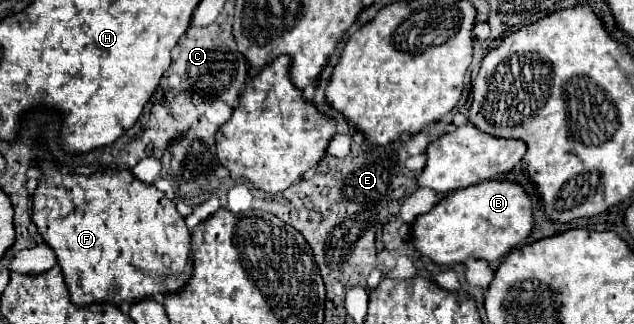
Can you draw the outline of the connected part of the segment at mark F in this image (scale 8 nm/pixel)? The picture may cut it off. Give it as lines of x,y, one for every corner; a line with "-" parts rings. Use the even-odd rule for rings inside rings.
41,161
39,163
41,171
43,171
43,179
39,181
35,193
33,193
33,223
37,225
41,237
45,239
45,243
55,251
57,255
57,263
63,271
63,277
65,277
65,283
69,287
69,293
71,293
71,301
73,305
77,307
85,307
85,305
93,305
93,303
111,303
115,307
119,307
121,303
137,303
141,301
143,297
157,297
157,295
169,295
169,293
179,293
191,279
191,273
193,273
193,259
191,259
191,233
183,221
183,217
179,215
177,207
173,201
169,201
155,185
147,185
139,179
133,177
131,171
113,171
113,169
105,169
101,173
93,173
89,177
85,175
65,175
61,173
55,163
51,161

